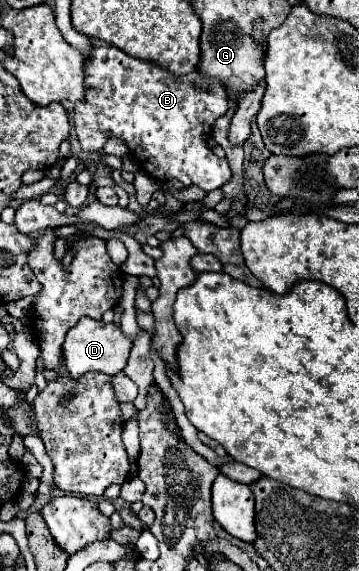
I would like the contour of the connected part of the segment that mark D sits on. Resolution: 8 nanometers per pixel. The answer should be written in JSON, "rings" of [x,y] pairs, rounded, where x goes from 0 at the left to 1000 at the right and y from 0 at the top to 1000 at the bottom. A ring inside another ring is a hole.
{"rings":[[[228,555],[184,587],[184,597],[173,604],[173,643],[195,653],[201,664],[223,664],[245,650],[318,657],[351,643],[362,611],[368,597],[334,580],[334,573],[323,573],[318,566]]]}

